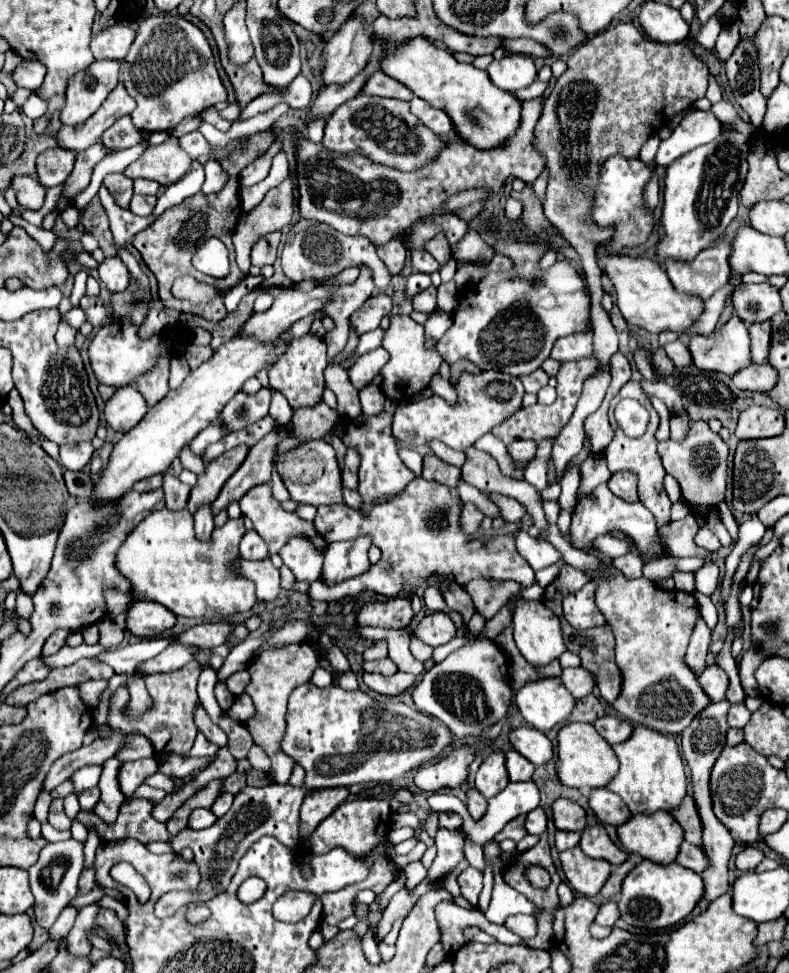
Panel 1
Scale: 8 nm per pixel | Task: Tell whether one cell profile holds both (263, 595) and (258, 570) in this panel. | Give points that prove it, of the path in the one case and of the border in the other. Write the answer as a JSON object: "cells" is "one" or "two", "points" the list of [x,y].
{"cells":"one","points":[[263,581]]}

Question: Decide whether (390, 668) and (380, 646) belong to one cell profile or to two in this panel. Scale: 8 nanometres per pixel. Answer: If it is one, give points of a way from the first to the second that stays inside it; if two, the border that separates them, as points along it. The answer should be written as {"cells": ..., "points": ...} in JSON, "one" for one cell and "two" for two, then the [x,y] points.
{"cells":"two","points":[[363,662],[378,661],[380,659],[384,659],[384,657],[389,656]]}

